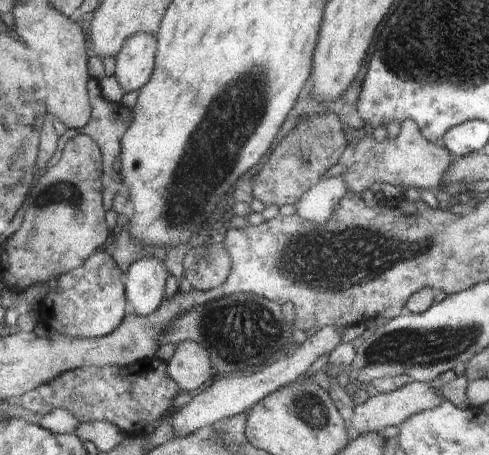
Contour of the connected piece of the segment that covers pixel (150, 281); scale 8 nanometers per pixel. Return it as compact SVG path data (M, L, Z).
M153 256L135 260L123 274L128 314L146 316L153 313L166 299L166 267Z

